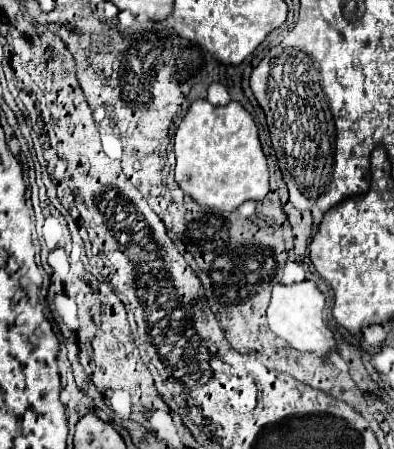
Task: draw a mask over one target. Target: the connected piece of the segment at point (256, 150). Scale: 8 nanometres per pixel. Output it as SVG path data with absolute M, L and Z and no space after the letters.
M197 100L189 106L187 114L179 122L175 132L175 180L195 202L217 208L223 212L235 210L245 200L263 200L269 192L269 170L267 158L261 150L261 142L257 136L257 126L249 112L239 102L229 102L227 106L213 106L207 100Z

